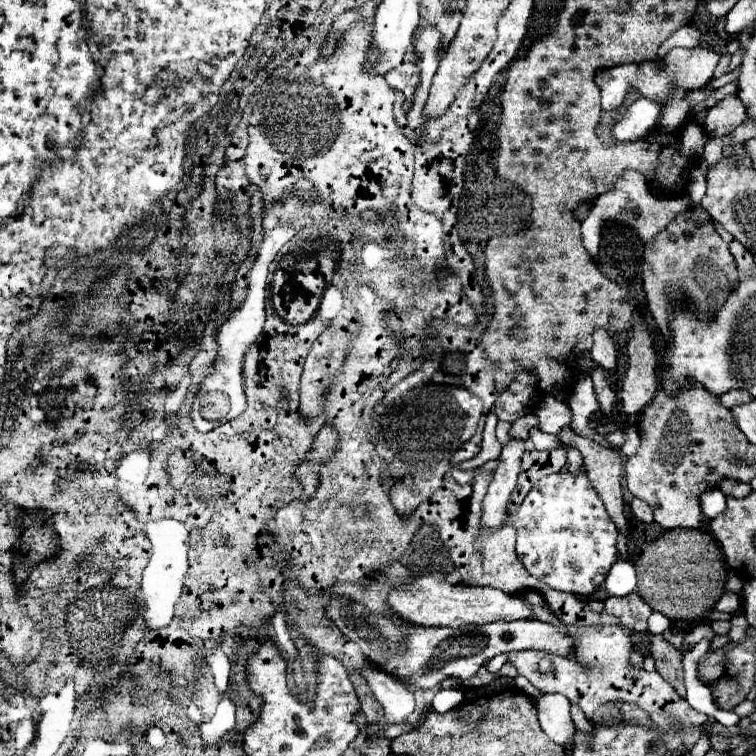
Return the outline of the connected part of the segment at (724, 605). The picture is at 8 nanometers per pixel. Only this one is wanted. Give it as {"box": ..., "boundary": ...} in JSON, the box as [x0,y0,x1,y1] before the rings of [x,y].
{"box":[715,593,741,613],"boundary":[[[725,593],[715,605],[715,609],[723,611],[723,613],[737,613],[739,607],[741,607],[741,599],[735,593]]]}

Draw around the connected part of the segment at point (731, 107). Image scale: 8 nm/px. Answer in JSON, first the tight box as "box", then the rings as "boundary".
{"box":[705,95,747,137],"boundary":[[[727,95],[723,101],[719,101],[715,107],[709,109],[705,129],[715,137],[723,137],[733,133],[745,121],[745,117],[747,115],[743,101],[735,95]]]}

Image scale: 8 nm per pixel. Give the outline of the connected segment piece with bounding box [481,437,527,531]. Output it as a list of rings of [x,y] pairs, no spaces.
[[[511,437],[507,445],[503,445],[503,451],[499,455],[499,465],[493,473],[493,481],[489,485],[489,491],[483,501],[483,529],[497,531],[503,525],[503,517],[507,513],[509,497],[515,489],[515,481],[521,467],[521,457],[527,449],[527,443],[523,439]]]

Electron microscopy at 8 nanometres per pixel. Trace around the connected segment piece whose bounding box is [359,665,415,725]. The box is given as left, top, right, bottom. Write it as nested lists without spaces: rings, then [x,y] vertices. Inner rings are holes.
[[[363,665],[359,673],[365,677],[373,697],[383,705],[385,719],[389,725],[401,723],[414,712],[415,699],[408,685],[393,681],[387,673],[369,665]]]

